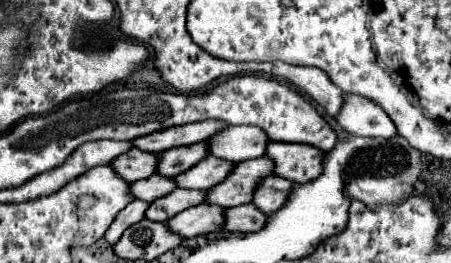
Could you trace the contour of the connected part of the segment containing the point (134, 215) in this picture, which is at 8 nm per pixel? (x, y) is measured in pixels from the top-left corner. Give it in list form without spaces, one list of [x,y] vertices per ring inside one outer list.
[[[135,199],[135,201],[131,201],[125,209],[121,209],[119,215],[115,217],[115,221],[111,223],[111,227],[107,229],[105,241],[111,243],[111,245],[115,245],[115,243],[121,239],[121,235],[123,235],[123,231],[125,231],[127,227],[131,227],[133,223],[139,223],[141,219],[145,219],[145,209],[147,209],[147,207],[149,207],[149,203],[143,203],[143,201]]]

